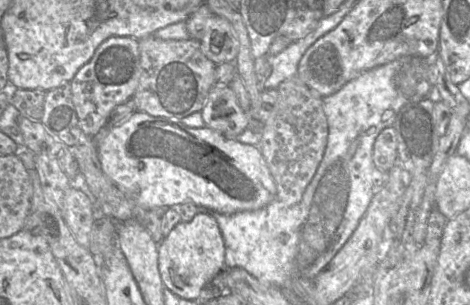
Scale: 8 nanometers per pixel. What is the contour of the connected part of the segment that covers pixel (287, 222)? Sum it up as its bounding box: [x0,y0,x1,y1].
[198,54,434,288]

